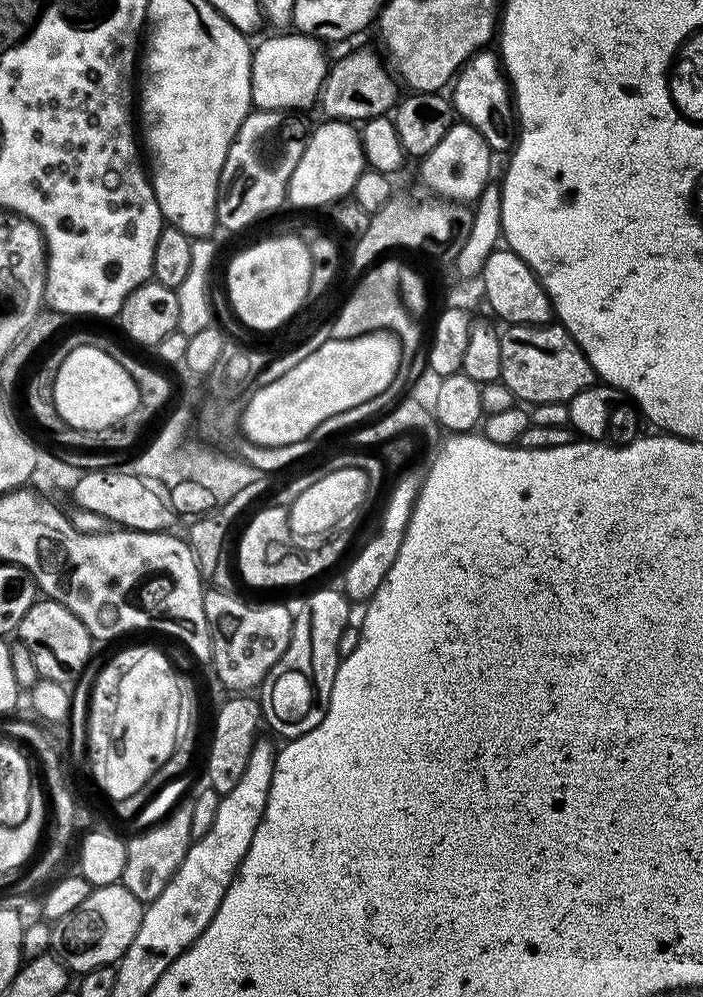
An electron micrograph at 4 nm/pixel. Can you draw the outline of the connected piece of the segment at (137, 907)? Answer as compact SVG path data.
M123 883L93 887L89 897L80 906L51 925L51 951L72 974L115 965L126 954L130 942L134 942L134 934L138 934L144 909L142 901L124 888Z

